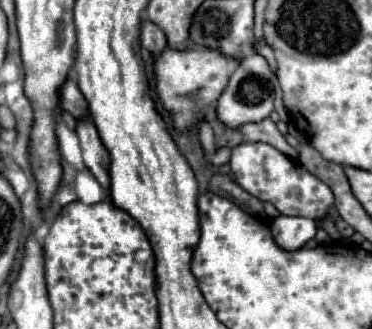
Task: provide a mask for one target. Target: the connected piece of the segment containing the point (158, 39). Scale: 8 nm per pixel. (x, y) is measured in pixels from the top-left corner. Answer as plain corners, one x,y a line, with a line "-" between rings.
143,21
141,23
141,45
145,49
149,49
153,55
159,55
159,51
163,51
167,47
167,39
165,39
165,33
153,25
151,21

